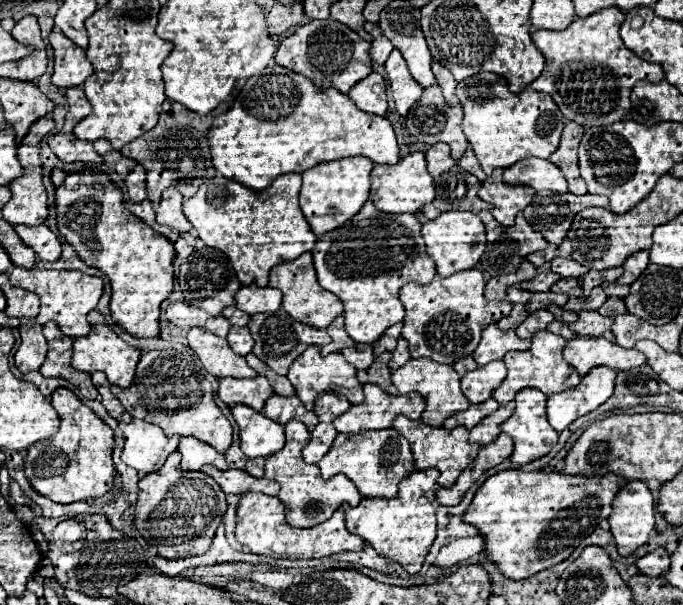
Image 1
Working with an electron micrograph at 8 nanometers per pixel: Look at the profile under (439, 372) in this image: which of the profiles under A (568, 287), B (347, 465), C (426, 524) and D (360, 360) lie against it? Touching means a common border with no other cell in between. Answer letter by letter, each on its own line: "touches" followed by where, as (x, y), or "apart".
A: apart
B: apart
C: apart
D: apart

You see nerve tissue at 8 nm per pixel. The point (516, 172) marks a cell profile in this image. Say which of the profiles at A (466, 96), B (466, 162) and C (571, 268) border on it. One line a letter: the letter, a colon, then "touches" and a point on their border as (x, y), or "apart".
A: touches (526, 158)
B: apart
C: apart

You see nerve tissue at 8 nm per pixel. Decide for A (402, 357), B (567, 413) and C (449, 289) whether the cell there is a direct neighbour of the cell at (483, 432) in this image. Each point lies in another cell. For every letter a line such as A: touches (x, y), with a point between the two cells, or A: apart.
A: apart
B: apart
C: apart

